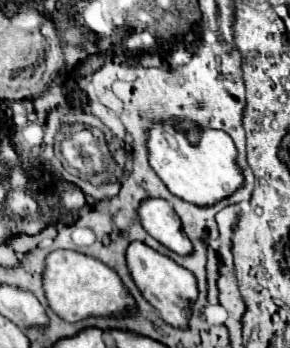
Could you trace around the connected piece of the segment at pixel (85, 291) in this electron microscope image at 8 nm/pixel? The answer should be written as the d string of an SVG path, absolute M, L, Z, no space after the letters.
M56 250L48 256L44 270L44 290L48 306L66 322L136 312L136 302L130 294L124 292L126 286L122 284L120 276L100 260L78 254L74 250Z

